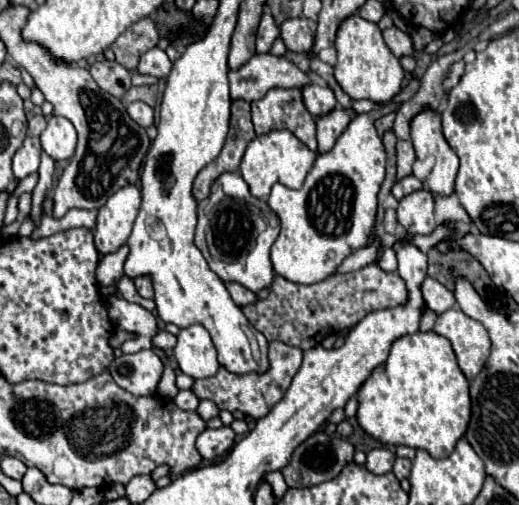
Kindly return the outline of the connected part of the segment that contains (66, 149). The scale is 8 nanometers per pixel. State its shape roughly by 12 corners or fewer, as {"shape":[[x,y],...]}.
{"shape":[[50,117],[40,135],[54,161],[70,159],[76,129],[64,117]]}

